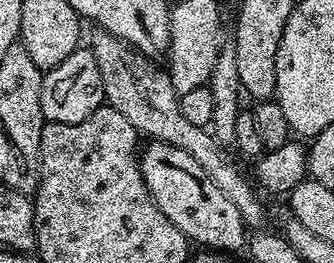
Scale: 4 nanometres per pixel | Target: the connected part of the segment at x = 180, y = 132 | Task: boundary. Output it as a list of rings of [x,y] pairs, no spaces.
[[[97,29],[93,34],[88,34],[88,48],[93,50],[95,55],[95,63],[99,63],[99,75],[103,75],[103,91],[105,92],[105,101],[115,111],[119,111],[119,115],[123,115],[123,119],[127,119],[127,123],[131,123],[131,127],[135,127],[138,134],[149,136],[153,141],[162,141],[171,147],[175,147],[179,151],[187,151],[187,155],[191,155],[191,159],[195,159],[195,163],[199,163],[203,167],[203,171],[207,171],[207,175],[211,175],[211,179],[215,183],[215,187],[219,187],[219,191],[223,191],[223,195],[227,195],[227,199],[231,199],[231,203],[235,203],[235,207],[239,210],[239,215],[245,220],[246,226],[253,231],[261,231],[266,228],[265,225],[265,205],[257,198],[256,193],[249,187],[248,181],[239,173],[237,173],[237,165],[229,158],[228,148],[223,147],[222,142],[213,136],[208,128],[201,128],[190,122],[180,110],[181,98],[175,91],[175,87],[171,83],[168,72],[164,68],[156,69],[154,62],[148,57],[144,57],[138,53],[136,49],[132,49],[123,39],[119,39],[115,35],[108,33],[106,29]]]

